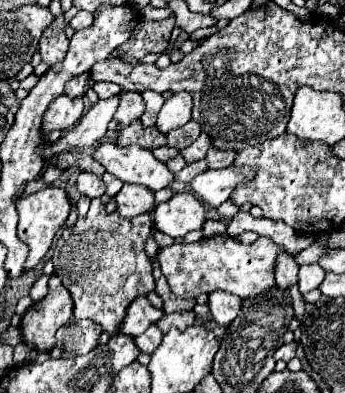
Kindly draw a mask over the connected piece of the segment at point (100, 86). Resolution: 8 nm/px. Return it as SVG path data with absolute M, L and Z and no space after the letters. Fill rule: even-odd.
M96 82L92 88L100 98L110 98L122 90L118 84L112 84L112 82Z

